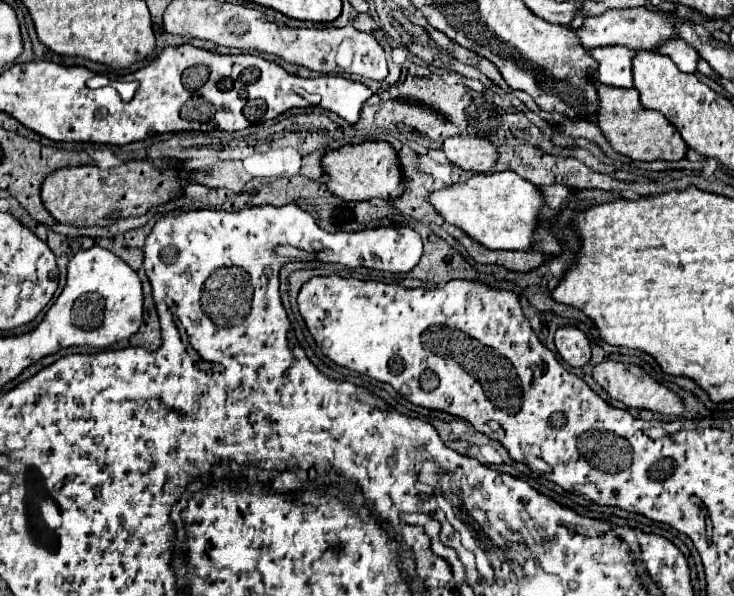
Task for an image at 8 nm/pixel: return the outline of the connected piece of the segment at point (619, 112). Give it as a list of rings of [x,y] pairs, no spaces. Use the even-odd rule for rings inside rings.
[[[589,77],[587,81],[597,87],[597,95],[599,95],[599,107],[595,117],[597,127],[601,129],[601,133],[605,135],[605,139],[617,153],[627,155],[631,159],[639,159],[639,161],[657,161],[657,159],[677,161],[685,157],[687,147],[679,131],[661,113],[645,111],[639,103],[639,95],[635,87],[631,89],[609,87],[609,85],[601,85],[593,77]]]

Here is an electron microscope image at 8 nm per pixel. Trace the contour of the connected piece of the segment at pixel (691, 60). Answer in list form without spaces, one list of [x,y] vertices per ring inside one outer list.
[[[667,39],[661,45],[655,47],[657,53],[661,55],[669,55],[673,59],[673,63],[687,73],[695,73],[697,67],[697,51],[689,45],[685,45],[685,41],[681,39]]]

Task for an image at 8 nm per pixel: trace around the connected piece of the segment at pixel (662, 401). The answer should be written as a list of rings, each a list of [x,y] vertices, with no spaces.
[[[605,361],[601,365],[597,365],[593,369],[593,377],[595,381],[609,393],[609,397],[625,403],[627,407],[635,407],[635,409],[649,409],[653,413],[661,413],[661,415],[671,415],[671,417],[679,417],[685,411],[685,403],[681,401],[681,397],[677,393],[673,393],[671,389],[667,389],[665,385],[657,383],[647,371],[643,371],[639,365],[633,363],[617,363],[617,361]]]

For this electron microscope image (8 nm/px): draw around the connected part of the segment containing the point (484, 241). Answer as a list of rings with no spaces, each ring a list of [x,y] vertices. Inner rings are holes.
[[[513,171],[503,173],[477,173],[465,183],[455,183],[429,195],[431,205],[451,225],[463,229],[471,239],[479,241],[487,249],[509,249],[509,251],[531,251],[535,227],[539,223],[541,207],[545,197],[539,187],[521,179]]]

